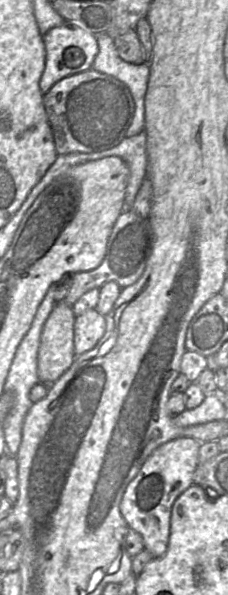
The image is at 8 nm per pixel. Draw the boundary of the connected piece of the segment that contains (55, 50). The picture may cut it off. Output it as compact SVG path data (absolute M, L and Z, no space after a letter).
M64 21L43 36L45 67L39 80L41 93L45 94L55 83L68 76L91 69L98 53L96 36L77 22Z

